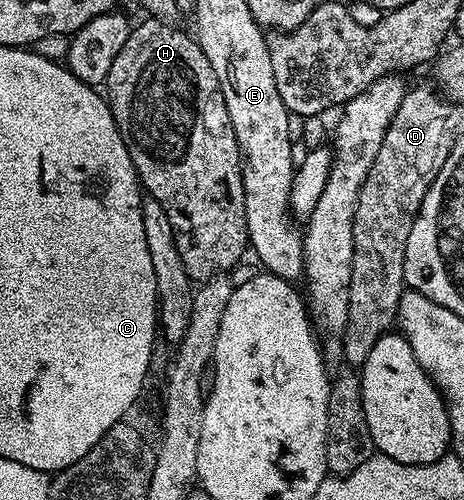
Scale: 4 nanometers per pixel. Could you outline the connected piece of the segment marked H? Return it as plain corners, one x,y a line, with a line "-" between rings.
148,16
147,21
132,28
129,39
125,39
125,47
117,51
117,59
113,59
113,67
109,67
109,75
105,82
105,100
111,106
111,114
119,128
121,139
128,149
131,166
135,169
135,176
138,177
140,186
145,190
146,196
165,211
169,223
173,227
175,246
181,255
181,263
185,267
187,276
192,279
206,279
214,277
220,271
227,271
230,265
235,265
242,255
243,249
248,248
247,224
243,221
243,184
239,177
239,164
235,158
234,137
231,134
230,126
227,124
227,112
223,97
219,94
219,83
215,80
215,72
209,63
207,56
201,51
198,40
190,32
182,33
181,30
167,19

